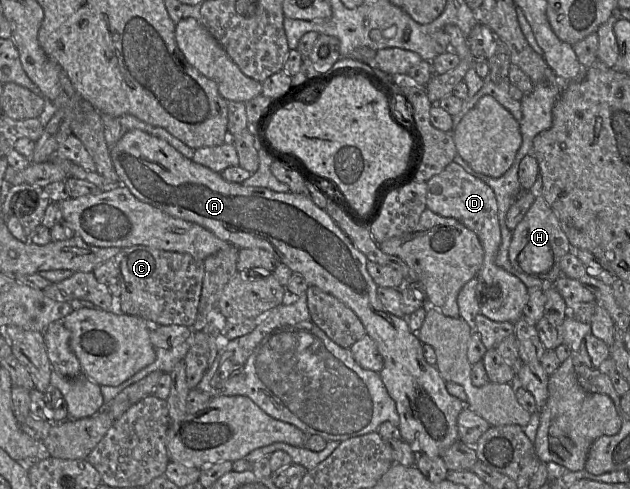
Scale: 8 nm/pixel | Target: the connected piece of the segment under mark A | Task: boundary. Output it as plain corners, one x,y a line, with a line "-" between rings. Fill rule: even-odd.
138,129
127,131
110,147
109,153
120,184
127,187
138,200
172,217
198,224
237,248
269,251
294,273
302,275
308,285
333,295
352,309
362,322
366,334
377,344
383,358
383,368
379,374
388,394
395,401
401,439
416,448
415,451
430,457
441,457
446,448
459,440
457,418
465,403
447,392
447,382
438,369
426,361
423,343
410,330
407,318
397,317
384,308
377,296
378,285
367,271
367,257
352,244
325,210
302,194
279,193
268,188
230,183
220,173
186,158
165,140

